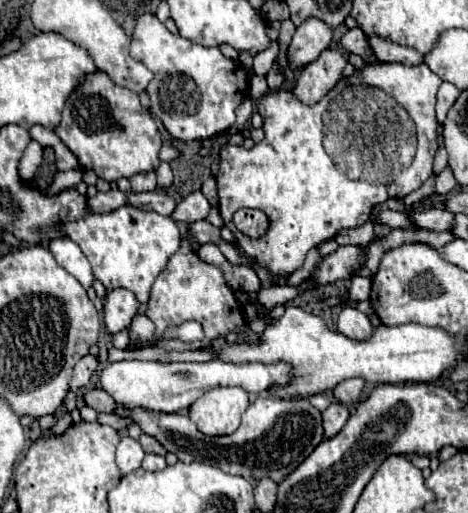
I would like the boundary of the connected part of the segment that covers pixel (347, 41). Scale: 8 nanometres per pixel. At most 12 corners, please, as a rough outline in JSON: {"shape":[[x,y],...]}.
{"shape":[[361,28],[349,30],[341,38],[347,52],[363,56],[365,62],[375,62],[365,48]]}

